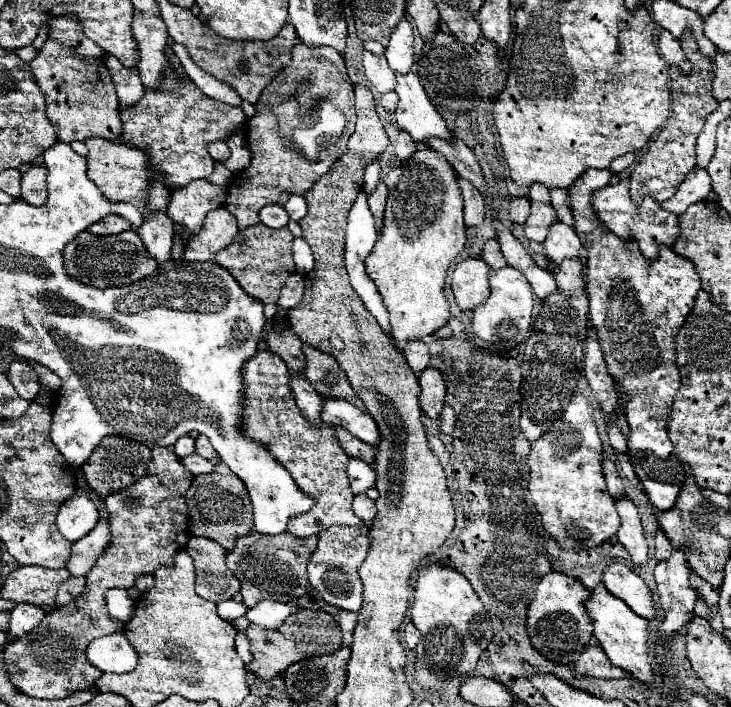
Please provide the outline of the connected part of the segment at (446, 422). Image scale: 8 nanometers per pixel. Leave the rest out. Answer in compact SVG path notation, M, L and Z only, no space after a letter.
M445 405L441 413L441 431L451 433L453 429L455 429L455 411L449 405Z

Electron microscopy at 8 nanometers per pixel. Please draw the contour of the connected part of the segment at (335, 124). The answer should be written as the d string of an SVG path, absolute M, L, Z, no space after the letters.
M297 43L291 49L291 65L281 69L277 77L261 93L255 115L247 121L247 145L251 151L251 165L237 173L227 187L225 209L237 217L239 229L259 223L259 209L267 203L277 203L283 191L305 195L313 183L325 175L331 165L347 149L347 139L355 129L355 107L353 107L353 83L347 75L343 57L333 47L309 49L303 43Z

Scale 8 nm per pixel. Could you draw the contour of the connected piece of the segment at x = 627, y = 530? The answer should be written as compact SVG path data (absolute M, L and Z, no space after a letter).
M625 495L615 499L615 507L621 517L621 527L617 529L615 535L617 535L619 543L629 551L633 563L643 565L647 561L647 541L643 535L637 507Z

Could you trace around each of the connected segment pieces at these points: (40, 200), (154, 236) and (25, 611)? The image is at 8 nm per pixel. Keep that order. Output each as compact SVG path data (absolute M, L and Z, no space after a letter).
M33 165L21 179L21 199L29 205L43 205L47 201L45 165Z
M167 211L143 215L143 223L137 227L137 235L143 239L147 251L159 263L171 259L171 247L175 237L173 221L169 221Z
M21 603L19 607L15 607L11 611L11 621L7 627L7 633L13 637L23 637L29 629L33 629L33 625L37 625L41 619L45 617L45 611L41 611L35 605L29 603Z

